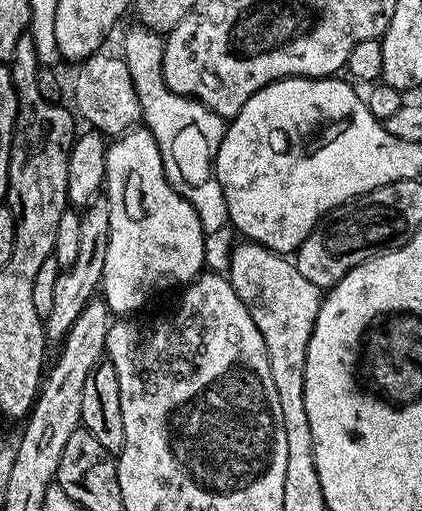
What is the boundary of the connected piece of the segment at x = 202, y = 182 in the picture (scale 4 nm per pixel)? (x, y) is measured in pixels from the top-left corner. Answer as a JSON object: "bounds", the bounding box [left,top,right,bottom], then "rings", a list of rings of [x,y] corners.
{"bounds":[123,25,229,235],"rings":[[[133,25],[123,41],[123,56],[131,73],[131,83],[141,104],[144,128],[159,143],[159,155],[171,187],[195,207],[206,234],[213,235],[229,225],[229,212],[223,195],[223,187],[217,178],[217,152],[225,134],[226,118],[220,117],[194,97],[184,97],[171,91],[163,75],[162,34]]]}

